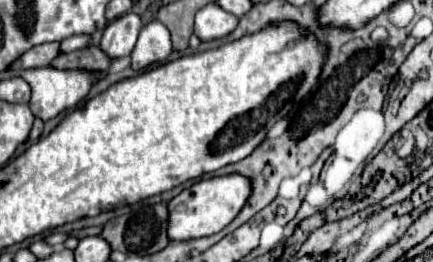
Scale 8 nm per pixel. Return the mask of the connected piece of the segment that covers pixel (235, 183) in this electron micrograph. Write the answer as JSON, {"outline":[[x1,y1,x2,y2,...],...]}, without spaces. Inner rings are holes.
{"outline":[[227,174,227,176,215,176,215,178,201,180,185,188,181,194,177,194,169,202,171,224,167,228,167,234,171,236,171,240,189,240,189,238,211,236,223,230,239,214,239,210,249,202,251,194,253,194,253,182,251,178,243,174]]}

